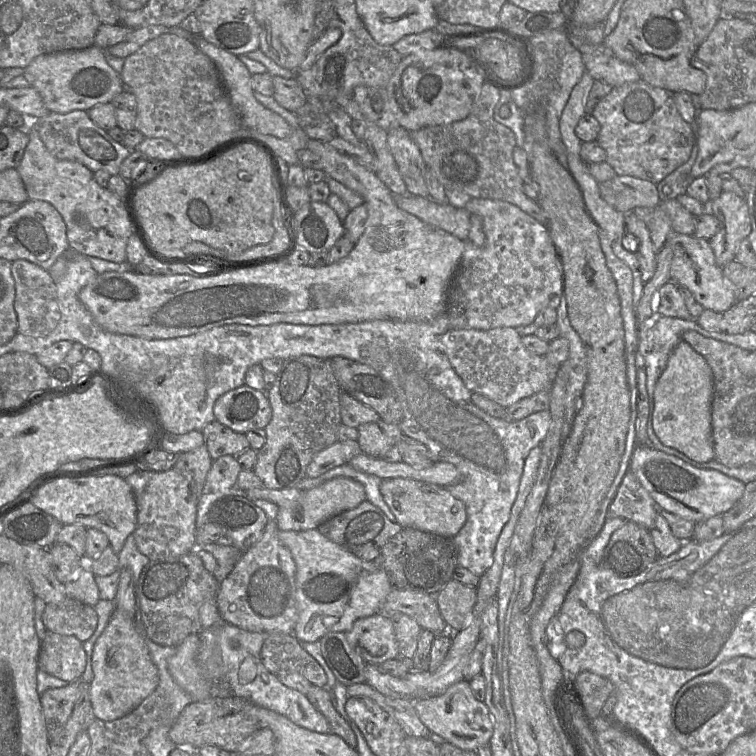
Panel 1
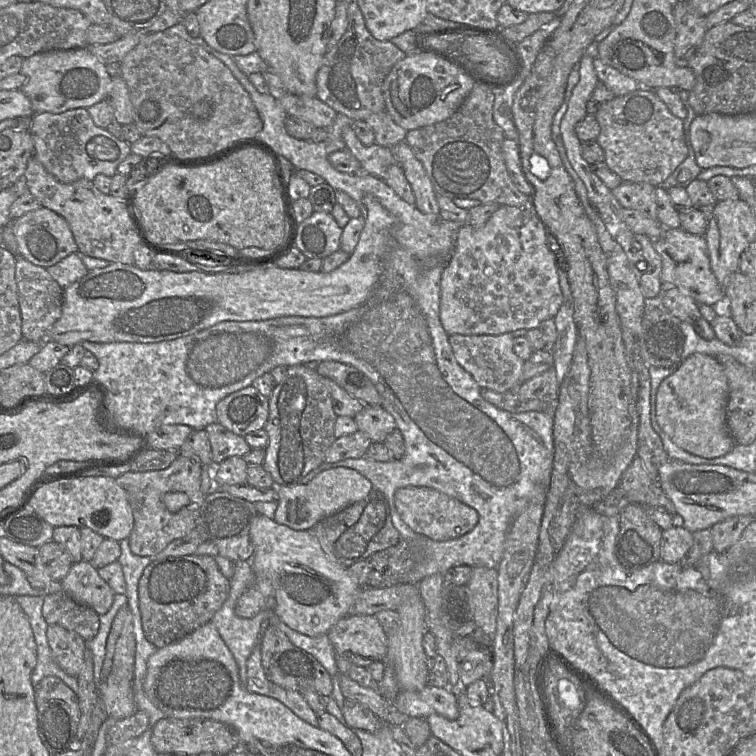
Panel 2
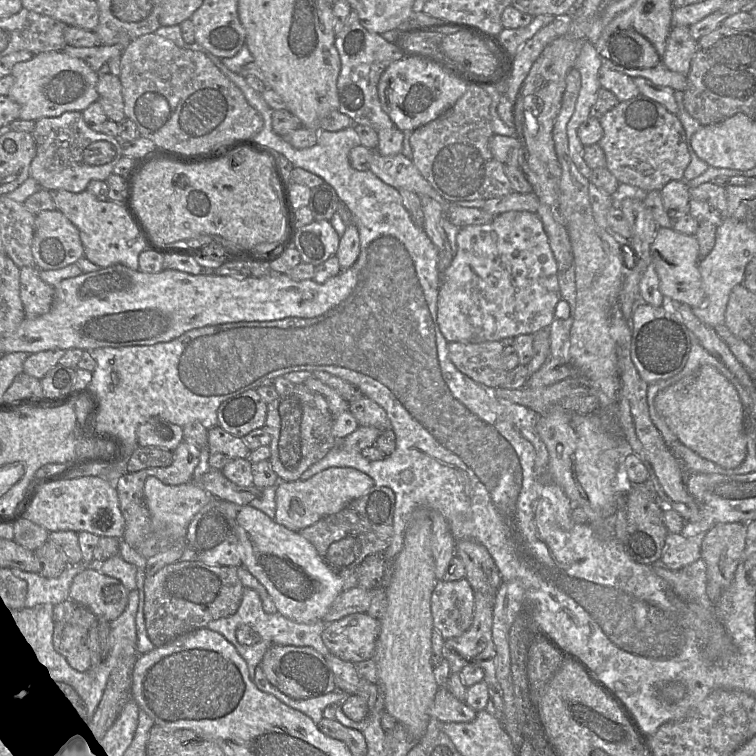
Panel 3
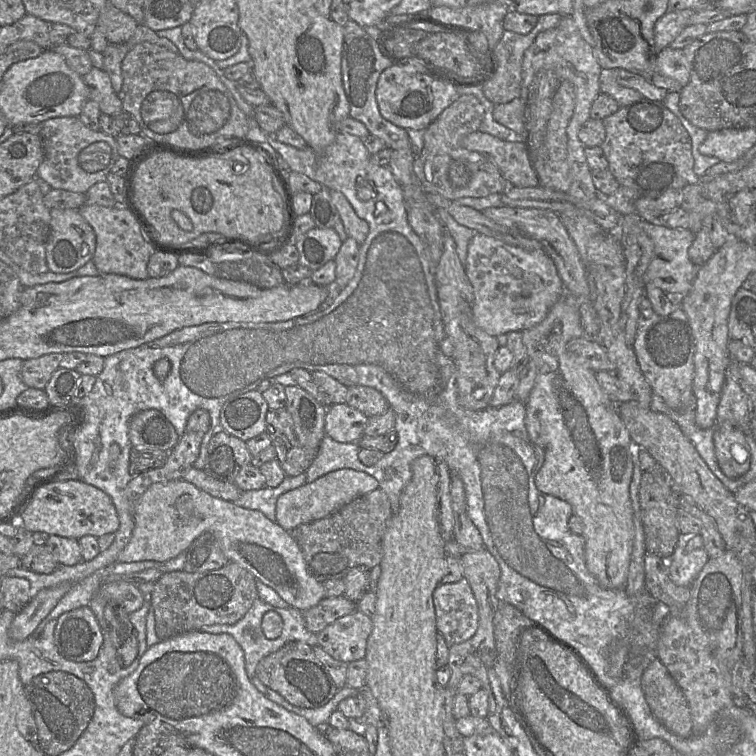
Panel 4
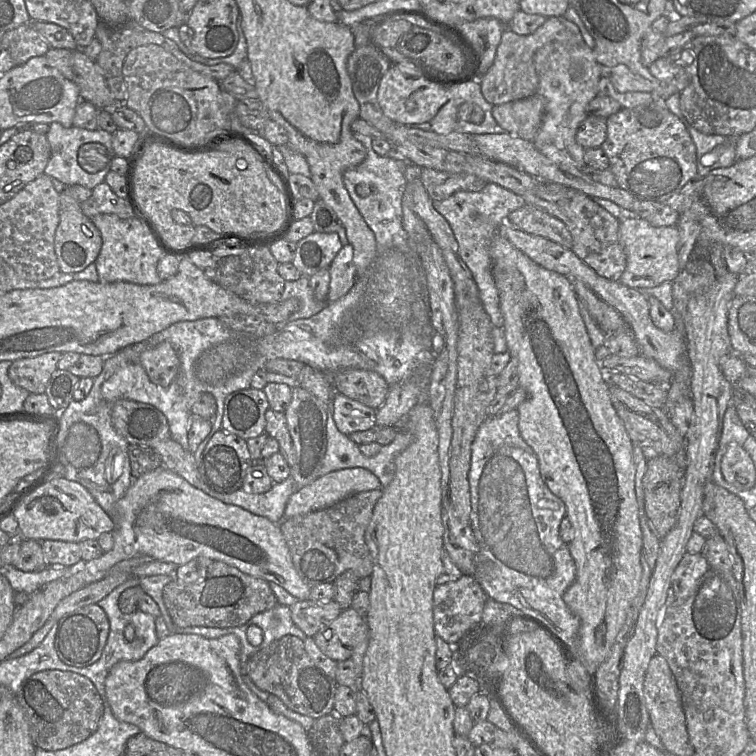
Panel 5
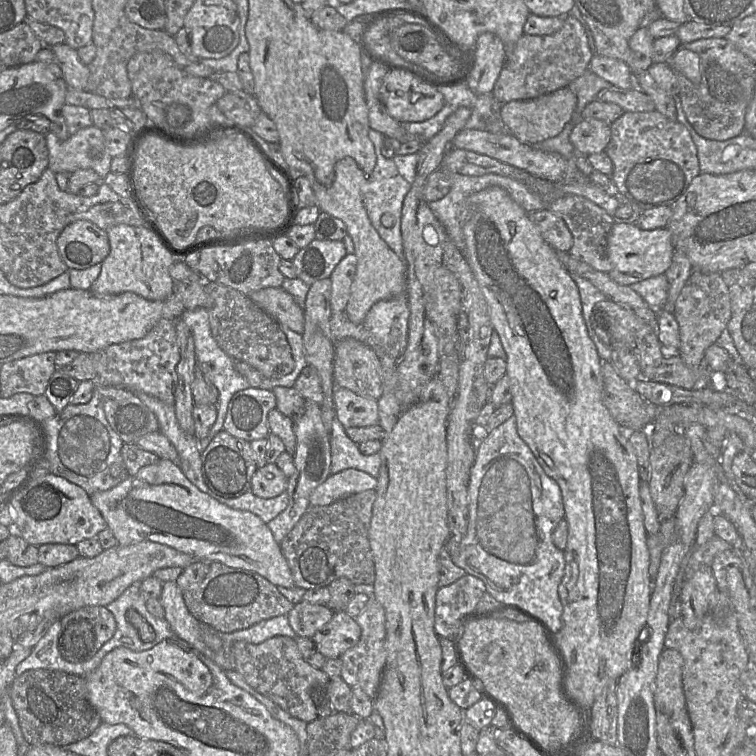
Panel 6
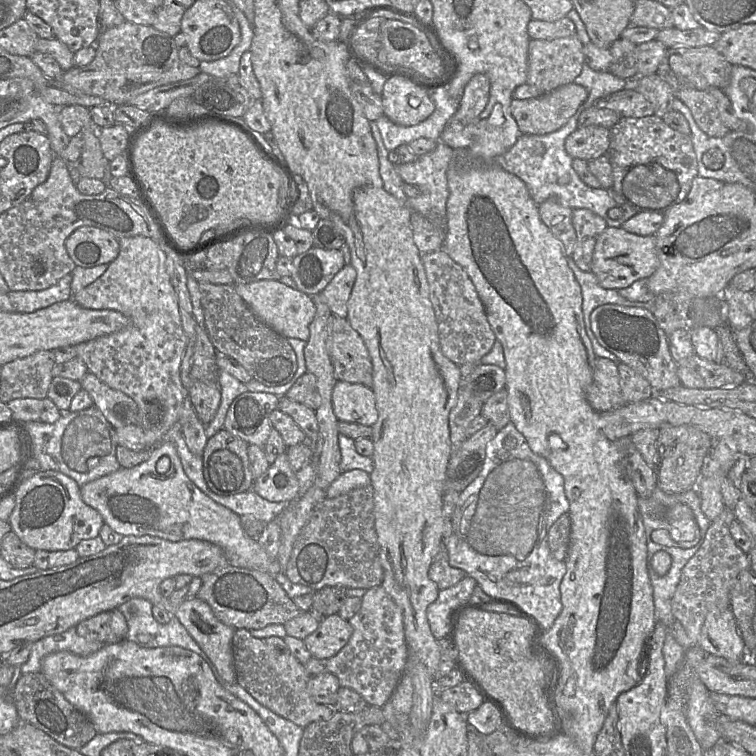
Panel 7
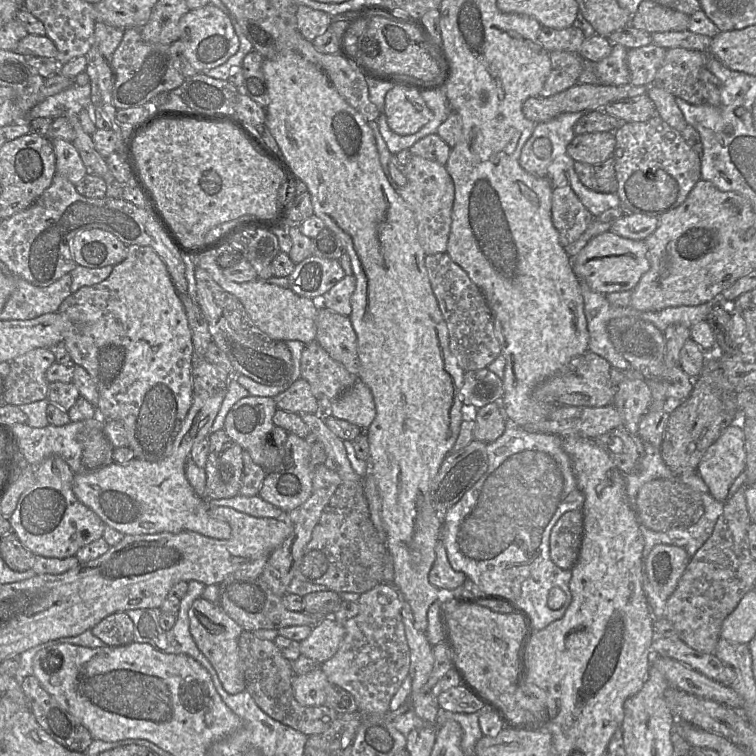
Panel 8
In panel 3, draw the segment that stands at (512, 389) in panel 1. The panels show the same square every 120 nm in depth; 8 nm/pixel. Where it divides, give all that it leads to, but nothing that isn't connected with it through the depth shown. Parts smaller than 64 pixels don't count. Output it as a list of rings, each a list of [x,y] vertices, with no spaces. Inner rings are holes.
[[[451,341],[448,353],[451,361],[463,373],[486,388],[498,388],[508,371],[502,361],[501,341]]]

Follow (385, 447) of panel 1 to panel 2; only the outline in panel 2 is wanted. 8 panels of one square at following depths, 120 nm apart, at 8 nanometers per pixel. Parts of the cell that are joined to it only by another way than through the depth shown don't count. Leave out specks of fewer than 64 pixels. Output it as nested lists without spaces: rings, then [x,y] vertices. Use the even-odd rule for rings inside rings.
[[[366,405],[356,414],[354,420],[358,430],[372,442],[383,442],[387,435],[397,429],[393,416],[382,407]]]

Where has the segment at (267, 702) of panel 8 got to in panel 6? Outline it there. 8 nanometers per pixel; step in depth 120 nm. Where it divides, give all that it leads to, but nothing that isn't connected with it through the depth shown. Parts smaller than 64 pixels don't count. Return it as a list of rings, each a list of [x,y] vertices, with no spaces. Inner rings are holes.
[[[275,636],[260,644],[236,641],[231,646],[234,670],[257,692],[268,697],[284,711],[306,723],[334,713],[328,697],[330,677],[308,664],[295,639]]]

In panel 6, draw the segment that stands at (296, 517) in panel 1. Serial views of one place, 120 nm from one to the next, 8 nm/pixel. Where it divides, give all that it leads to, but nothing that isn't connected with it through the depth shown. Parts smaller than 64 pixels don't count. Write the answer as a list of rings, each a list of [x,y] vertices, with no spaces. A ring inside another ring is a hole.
[[[349,468],[330,475],[310,495],[310,506],[327,506],[350,495],[374,490],[377,479],[366,472]]]

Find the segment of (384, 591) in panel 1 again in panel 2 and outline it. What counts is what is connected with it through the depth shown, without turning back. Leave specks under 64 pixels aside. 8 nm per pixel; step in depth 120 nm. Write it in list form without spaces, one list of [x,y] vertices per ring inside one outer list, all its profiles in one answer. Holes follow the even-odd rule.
[[[257,514],[250,526],[250,540],[254,553],[250,560],[257,577],[267,577],[275,590],[274,613],[291,629],[310,637],[327,634],[339,619],[347,616],[361,591],[357,580],[348,573],[348,568],[330,560],[318,539],[309,530],[295,530],[279,524],[262,514]]]

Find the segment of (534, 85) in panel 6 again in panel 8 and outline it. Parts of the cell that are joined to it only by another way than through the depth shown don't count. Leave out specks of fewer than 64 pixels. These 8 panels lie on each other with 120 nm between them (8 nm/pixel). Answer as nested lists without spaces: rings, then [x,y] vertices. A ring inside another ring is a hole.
[[[553,51],[549,57],[551,71],[538,97],[550,97],[576,85],[583,71],[579,53]]]

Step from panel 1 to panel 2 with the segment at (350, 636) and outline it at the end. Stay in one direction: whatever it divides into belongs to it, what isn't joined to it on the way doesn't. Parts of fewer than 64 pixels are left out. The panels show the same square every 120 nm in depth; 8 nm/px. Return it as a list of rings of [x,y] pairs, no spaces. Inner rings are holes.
[[[347,615],[338,620],[327,633],[336,655],[352,663],[367,667],[375,661],[384,661],[388,650],[388,637],[374,615]]]

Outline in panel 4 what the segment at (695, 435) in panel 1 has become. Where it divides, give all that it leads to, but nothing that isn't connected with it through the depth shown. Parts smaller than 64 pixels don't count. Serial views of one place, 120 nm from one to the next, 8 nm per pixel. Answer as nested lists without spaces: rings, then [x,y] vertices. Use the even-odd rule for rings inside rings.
[[[734,426],[717,427],[713,444],[717,463],[728,478],[739,478],[749,470],[751,452],[744,431]]]

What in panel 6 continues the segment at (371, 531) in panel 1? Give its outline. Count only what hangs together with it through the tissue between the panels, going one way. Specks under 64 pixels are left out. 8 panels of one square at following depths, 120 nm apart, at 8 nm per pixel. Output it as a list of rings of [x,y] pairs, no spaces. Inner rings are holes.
[[[365,490],[327,506],[309,506],[298,523],[280,544],[296,587],[315,589],[341,577],[353,584],[375,581],[375,565],[368,532],[376,491]]]

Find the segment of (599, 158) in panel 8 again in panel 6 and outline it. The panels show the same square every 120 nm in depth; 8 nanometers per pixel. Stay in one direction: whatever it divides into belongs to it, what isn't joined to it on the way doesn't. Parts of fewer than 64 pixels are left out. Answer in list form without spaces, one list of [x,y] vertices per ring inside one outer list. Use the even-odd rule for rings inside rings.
[[[583,118],[573,128],[570,143],[581,155],[605,152],[611,139],[611,127],[595,118]]]

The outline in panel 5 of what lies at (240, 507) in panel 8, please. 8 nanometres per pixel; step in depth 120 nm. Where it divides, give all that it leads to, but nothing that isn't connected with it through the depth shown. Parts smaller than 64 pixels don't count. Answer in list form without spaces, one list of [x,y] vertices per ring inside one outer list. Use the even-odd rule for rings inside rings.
[[[290,475],[281,483],[273,483],[271,489],[262,494],[244,492],[242,489],[229,493],[216,493],[216,499],[229,505],[241,508],[268,518],[275,524],[280,524],[284,518],[284,510],[289,497],[298,490]]]

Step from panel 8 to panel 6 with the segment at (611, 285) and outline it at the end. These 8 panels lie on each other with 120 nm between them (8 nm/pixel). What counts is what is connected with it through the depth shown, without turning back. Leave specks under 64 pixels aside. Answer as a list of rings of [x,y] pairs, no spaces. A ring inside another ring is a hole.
[[[614,224],[607,237],[607,255],[612,264],[609,277],[618,284],[631,286],[667,271],[673,259],[673,235],[667,227],[643,230],[636,224]]]

